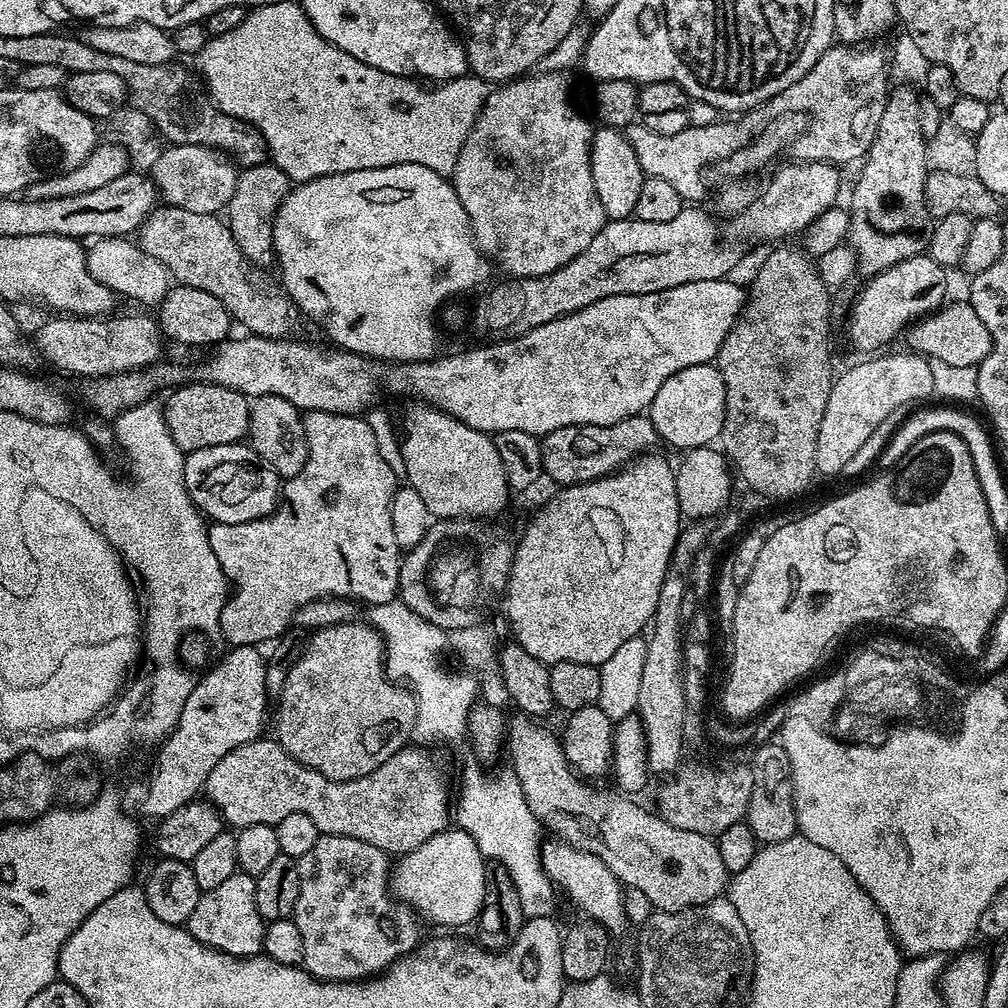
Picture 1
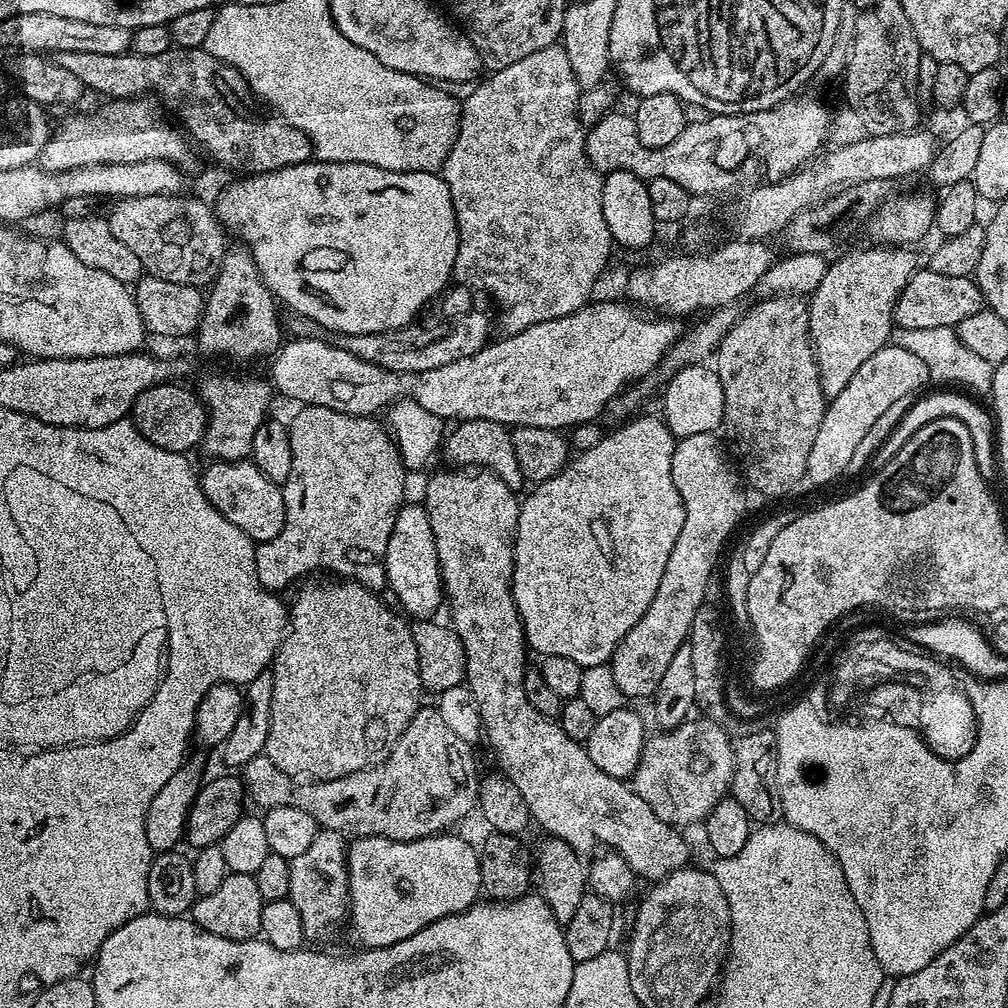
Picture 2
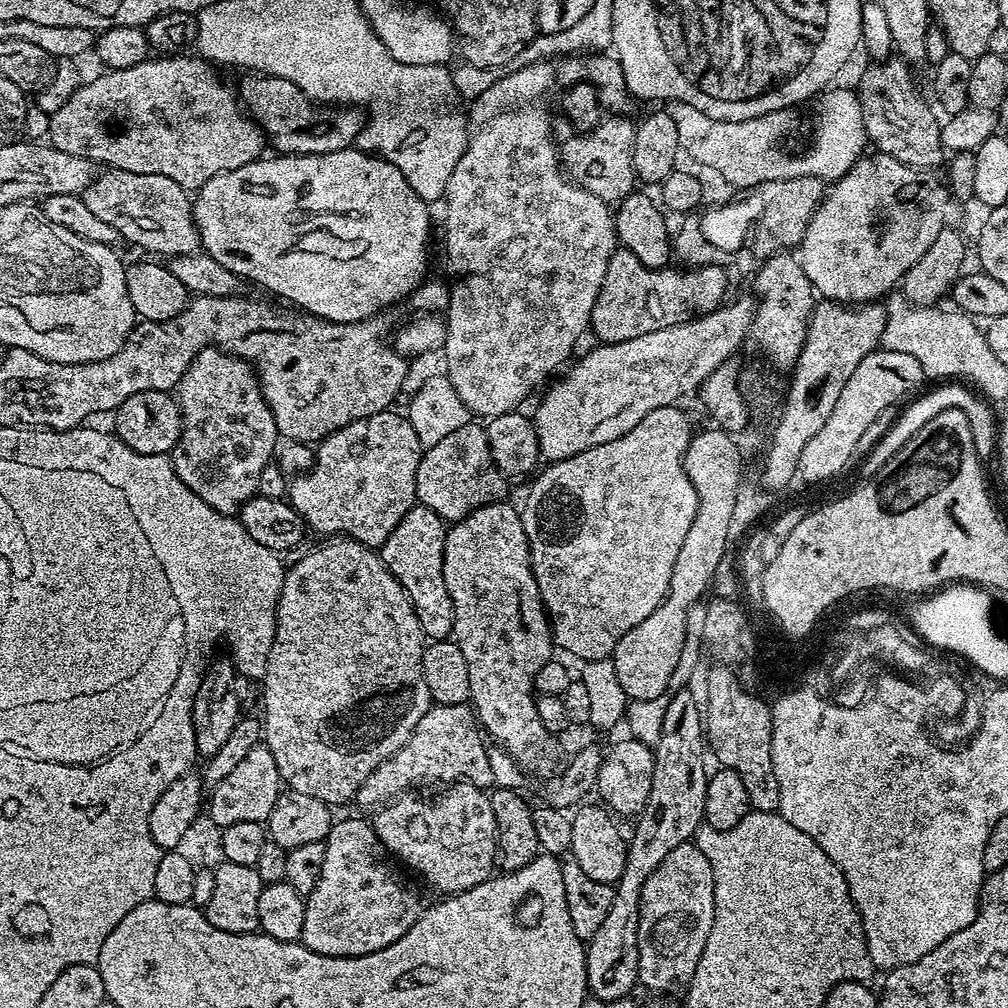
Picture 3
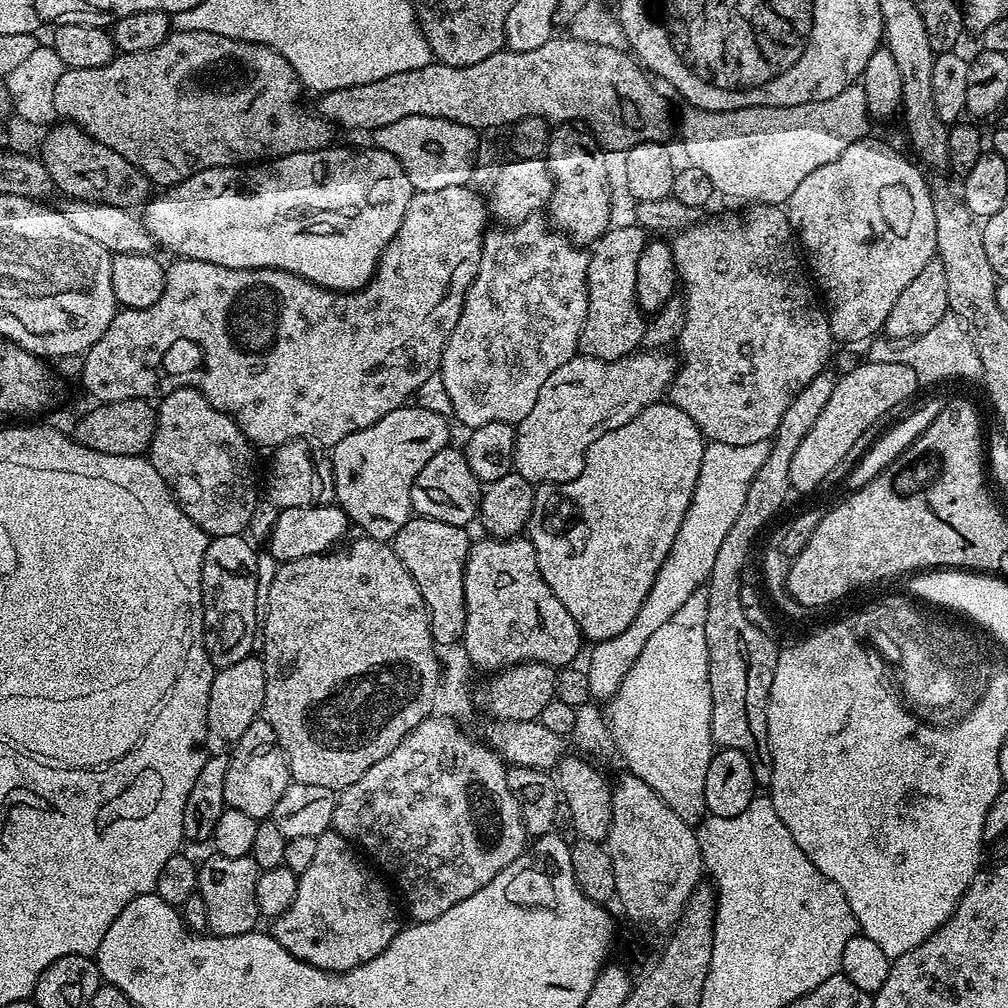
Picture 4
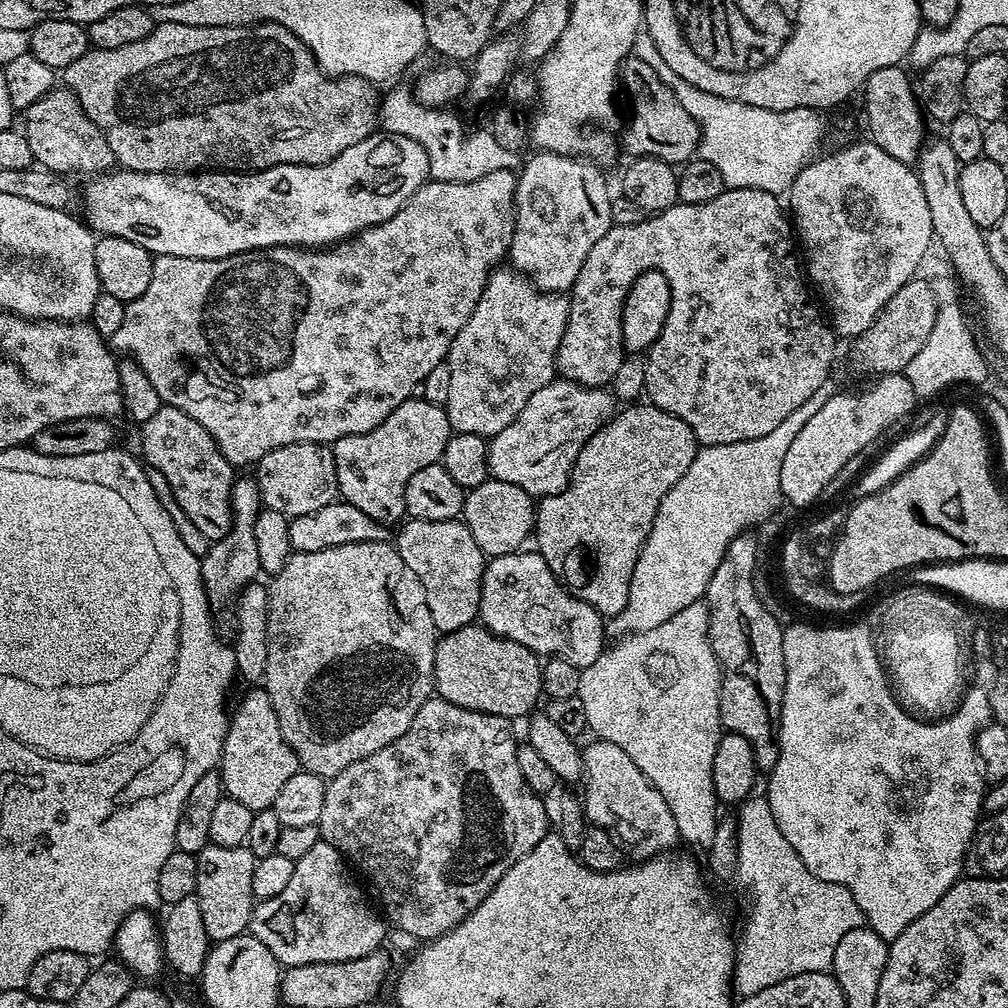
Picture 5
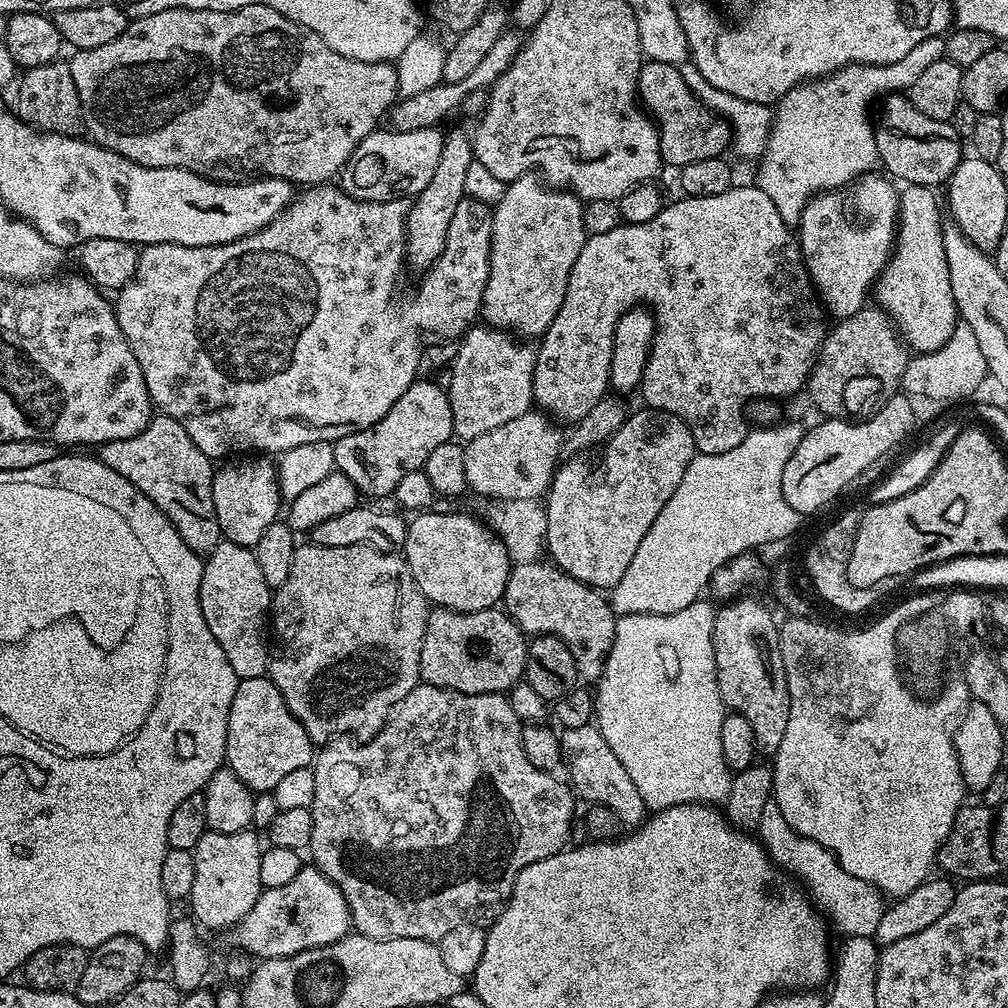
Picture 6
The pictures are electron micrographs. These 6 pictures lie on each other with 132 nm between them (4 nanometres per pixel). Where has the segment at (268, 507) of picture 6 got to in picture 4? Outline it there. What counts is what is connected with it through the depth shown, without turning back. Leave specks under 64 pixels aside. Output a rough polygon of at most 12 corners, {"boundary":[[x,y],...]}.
{"boundary":[[206,546],[202,652],[216,670],[258,644],[256,552]]}

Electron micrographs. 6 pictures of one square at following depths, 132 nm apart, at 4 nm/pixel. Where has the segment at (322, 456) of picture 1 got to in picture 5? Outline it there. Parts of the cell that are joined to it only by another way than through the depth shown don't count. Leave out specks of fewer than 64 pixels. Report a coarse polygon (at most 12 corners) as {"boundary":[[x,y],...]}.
{"boundary":[[423,398],[331,449],[343,503],[405,515],[410,478],[441,463],[448,413]]}

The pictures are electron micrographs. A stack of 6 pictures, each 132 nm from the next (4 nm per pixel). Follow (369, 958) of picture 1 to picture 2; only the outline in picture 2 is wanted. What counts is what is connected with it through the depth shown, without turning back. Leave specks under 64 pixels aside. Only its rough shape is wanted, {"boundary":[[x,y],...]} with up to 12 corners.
{"boundary":[[321,828],[289,860],[309,941],[348,915],[348,846]]}

